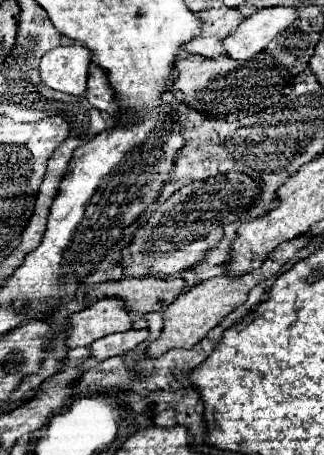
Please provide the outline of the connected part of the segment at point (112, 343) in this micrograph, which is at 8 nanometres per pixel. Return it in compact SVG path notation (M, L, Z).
M131 329L131 331L123 331L123 333L111 333L93 343L91 357L103 361L103 359L115 357L115 355L123 355L123 353L135 349L145 339L149 339L149 329Z

